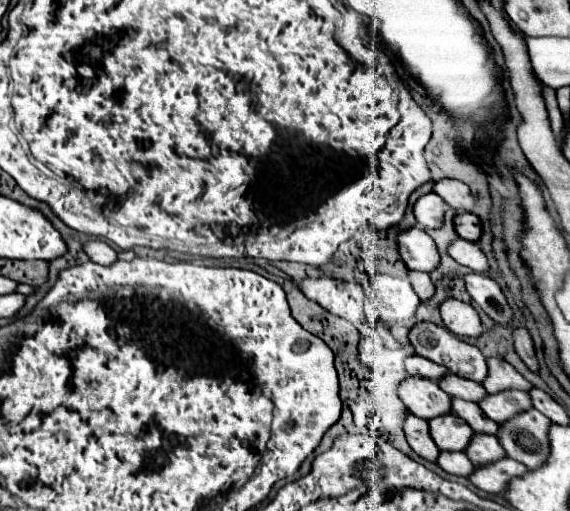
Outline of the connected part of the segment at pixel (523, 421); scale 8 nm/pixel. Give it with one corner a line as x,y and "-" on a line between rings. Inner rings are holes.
524,411
500,425
498,441
508,457
536,469
548,459
548,423
552,421
540,411

